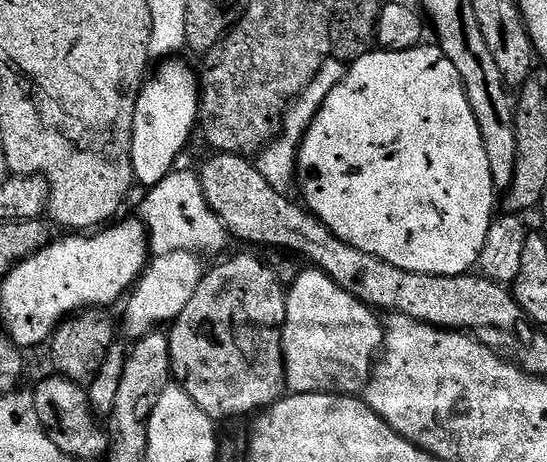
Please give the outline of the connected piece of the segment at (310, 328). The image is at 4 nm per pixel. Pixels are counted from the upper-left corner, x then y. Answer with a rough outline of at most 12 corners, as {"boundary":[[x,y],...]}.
{"boundary":[[315,268],[287,287],[284,385],[356,396],[384,344]]}

